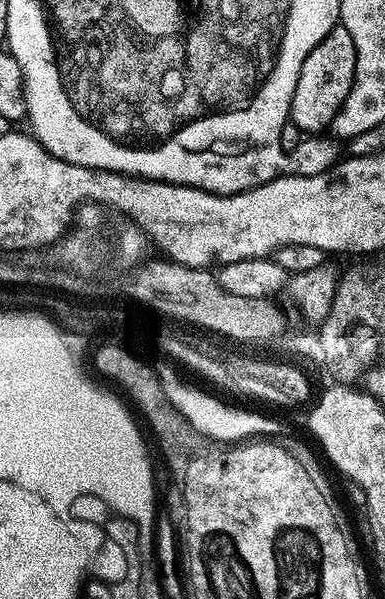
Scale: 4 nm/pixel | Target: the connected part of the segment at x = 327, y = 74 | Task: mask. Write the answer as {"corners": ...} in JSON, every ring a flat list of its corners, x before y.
{"corners":[[341,25,331,26,330,32,322,36,322,40,306,53,304,65,298,67,296,89,290,96,289,122,294,123,303,133,322,133,333,124,336,113,344,105,348,93,354,84,356,73,356,45,352,41,352,33]]}

